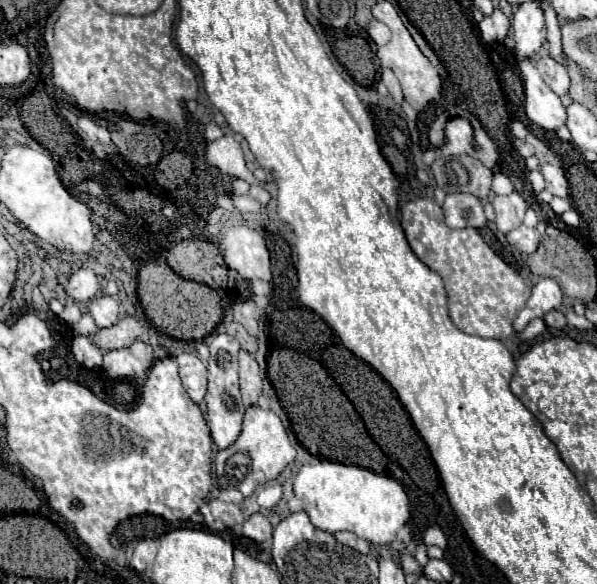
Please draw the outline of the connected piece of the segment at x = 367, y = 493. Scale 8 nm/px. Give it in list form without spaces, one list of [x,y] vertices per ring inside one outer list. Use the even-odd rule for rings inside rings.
[[[331,461],[303,465],[295,477],[293,489],[295,497],[303,499],[303,507],[317,529],[327,533],[351,531],[373,545],[389,545],[395,541],[397,531],[409,519],[409,497],[403,487],[385,475],[355,465]]]

